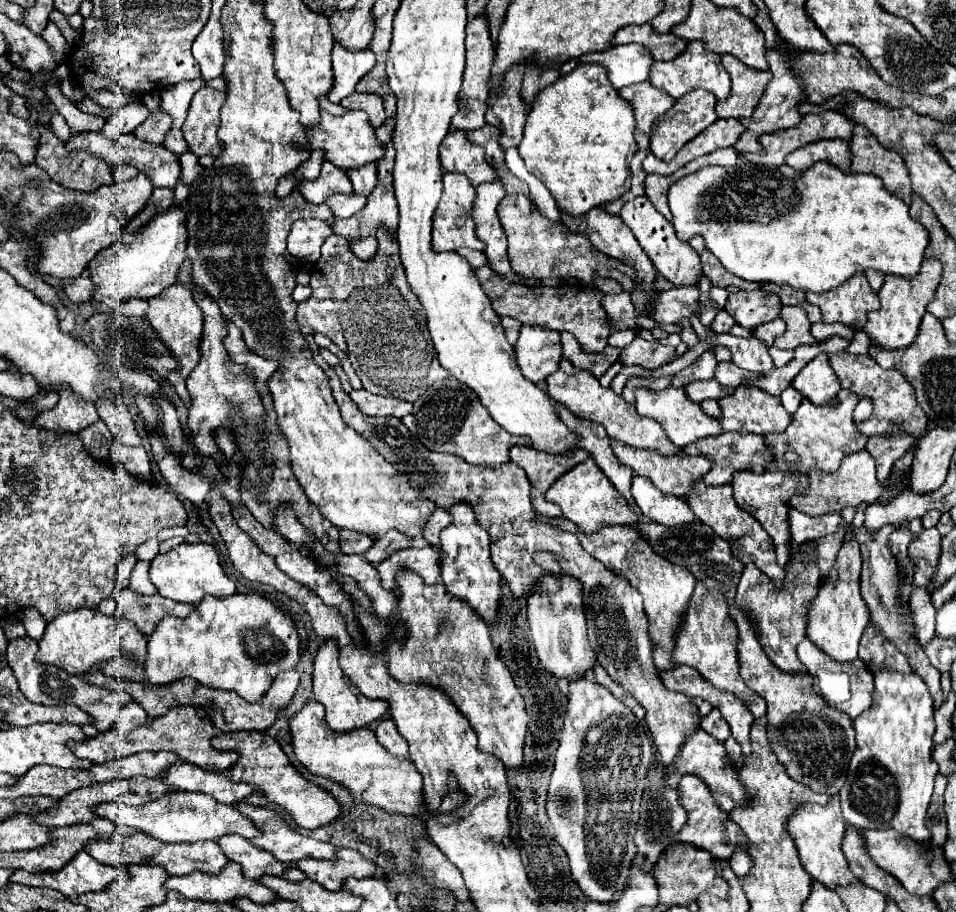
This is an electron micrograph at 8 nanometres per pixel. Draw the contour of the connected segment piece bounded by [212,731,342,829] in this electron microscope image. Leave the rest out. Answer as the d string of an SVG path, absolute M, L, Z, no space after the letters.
M240 731L240 733L222 733L216 735L212 739L212 745L220 751L228 751L234 749L240 753L238 763L232 767L232 781L244 781L250 785L256 785L260 791L264 791L264 795L284 807L288 813L292 813L292 817L296 819L296 823L304 829L318 829L324 825L330 825L334 819L338 819L342 815L342 807L340 803L322 787L310 783L308 779L302 777L302 773L290 763L290 759L286 757L286 753L282 751L280 743L276 739L272 739L266 733L260 731Z

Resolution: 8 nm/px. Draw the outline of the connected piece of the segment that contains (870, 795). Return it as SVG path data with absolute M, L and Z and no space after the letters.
M882 669L874 675L876 687L872 693L872 707L854 719L856 729L856 751L852 755L848 777L844 787L840 789L840 805L846 823L856 829L880 829L892 827L898 833L920 841L924 849L932 849L932 833L926 827L926 813L932 797L932 783L938 773L938 765L932 761L932 733L934 733L934 709L932 697L924 681L912 673L896 673L890 669Z

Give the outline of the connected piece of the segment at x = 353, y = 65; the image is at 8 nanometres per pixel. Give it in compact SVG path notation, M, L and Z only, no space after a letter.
M334 45L332 49L332 65L334 65L334 87L328 93L332 103L340 103L344 97L352 95L356 83L372 69L376 59L372 57L370 49L362 49L362 53L348 53Z

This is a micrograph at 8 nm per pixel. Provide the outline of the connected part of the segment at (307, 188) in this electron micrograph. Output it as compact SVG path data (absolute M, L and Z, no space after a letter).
M324 161L320 177L316 181L304 181L300 185L300 193L310 203L324 203L330 195L352 193L352 183L348 181L348 173L344 169L336 169L336 165Z

